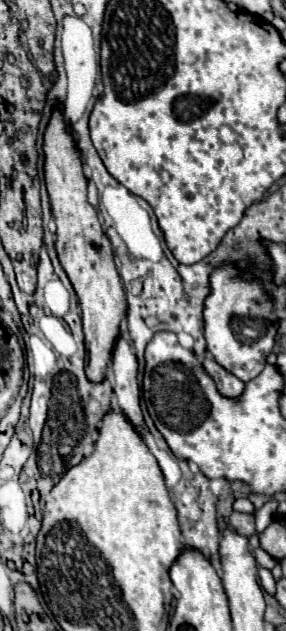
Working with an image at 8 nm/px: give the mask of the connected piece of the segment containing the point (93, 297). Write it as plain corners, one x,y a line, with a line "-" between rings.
54,110
44,134
44,172
50,194
52,214
56,220
56,252
64,272
68,274
82,308
82,324
86,336
86,376
92,382
106,378
106,368
112,360
112,348
122,330
122,318
128,308
126,292
118,268
114,264
114,250
106,238
98,212
88,204
86,178
80,164
80,152
72,134
64,126
60,110

